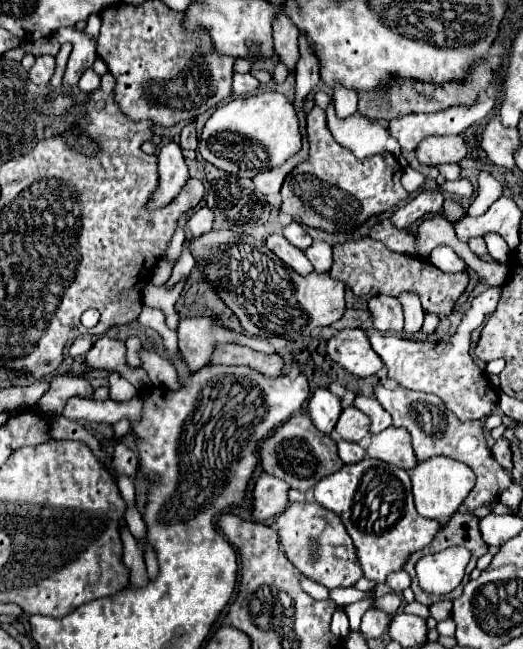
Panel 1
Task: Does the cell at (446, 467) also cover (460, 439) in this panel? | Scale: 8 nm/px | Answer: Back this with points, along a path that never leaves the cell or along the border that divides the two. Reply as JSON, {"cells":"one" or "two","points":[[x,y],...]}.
{"cells":"two","points":[[418,462],[426,461],[434,456],[445,456],[466,463],[476,475],[476,483],[464,503]]}

